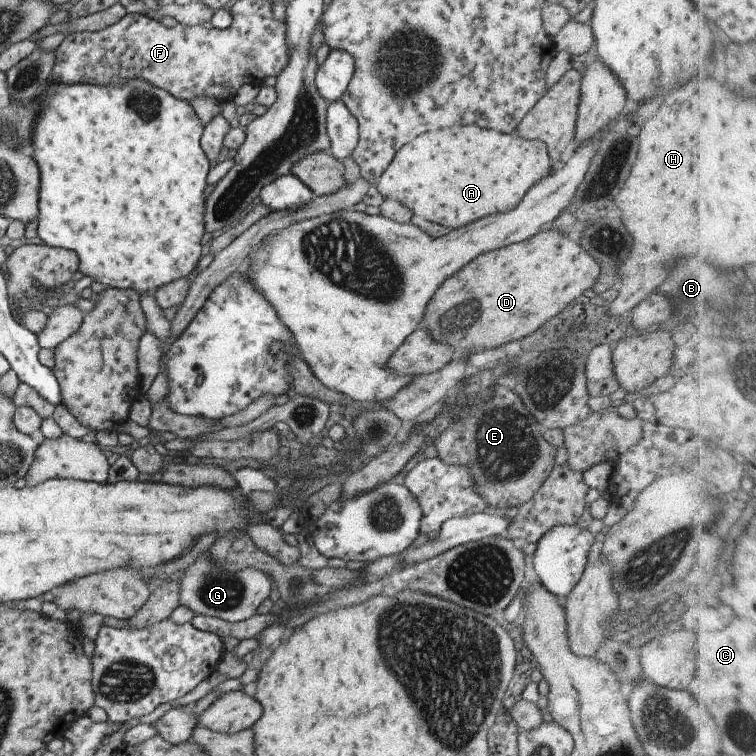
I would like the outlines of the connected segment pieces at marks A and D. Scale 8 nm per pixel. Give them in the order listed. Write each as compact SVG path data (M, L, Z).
M453 126L437 132L425 132L405 143L378 178L374 190L380 193L381 199L398 202L413 215L439 223L450 230L515 208L527 190L549 172L551 160L541 141L523 140L517 134L501 134L477 126Z
M543 228L528 239L479 255L458 270L432 294L422 312L421 323L394 350L386 360L386 370L395 375L418 377L445 366L456 354L481 351L519 340L543 322L561 312L584 290L591 288L599 274L599 265L587 255L578 243L567 239L556 229Z

